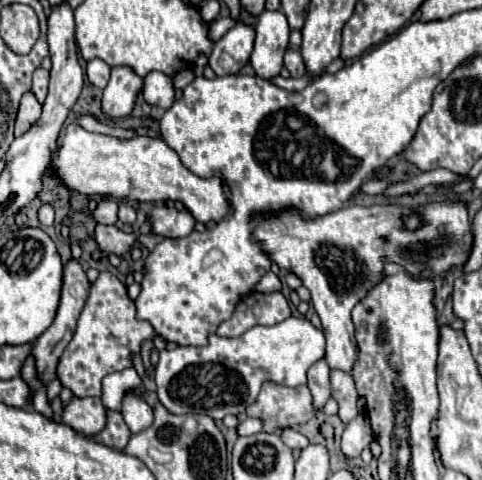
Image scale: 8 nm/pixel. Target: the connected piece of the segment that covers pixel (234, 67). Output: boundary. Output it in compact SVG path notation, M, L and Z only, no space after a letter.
M237 20L235 26L213 46L209 66L217 76L237 74L251 56L255 40L255 28Z

